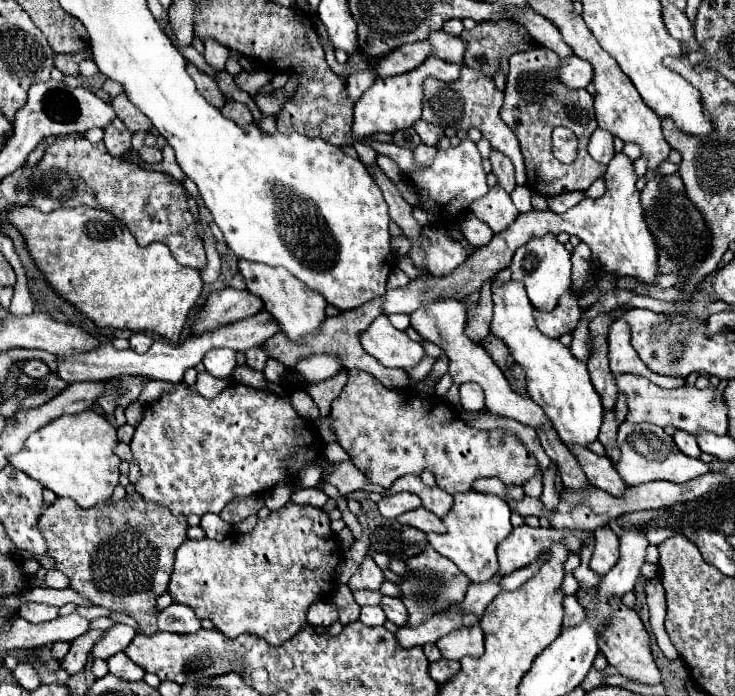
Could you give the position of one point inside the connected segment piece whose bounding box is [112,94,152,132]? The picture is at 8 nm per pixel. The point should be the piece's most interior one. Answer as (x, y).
(135, 121)

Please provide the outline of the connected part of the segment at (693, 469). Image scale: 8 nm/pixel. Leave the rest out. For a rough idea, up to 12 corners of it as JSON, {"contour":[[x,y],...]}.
{"contour":[[622,422],[616,470],[628,486],[710,472],[660,426]]}

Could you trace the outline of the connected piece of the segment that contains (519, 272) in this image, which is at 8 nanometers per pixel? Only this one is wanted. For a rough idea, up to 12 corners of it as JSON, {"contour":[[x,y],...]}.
{"contour":[[556,236],[520,246],[512,280],[538,312],[572,286],[570,252]]}

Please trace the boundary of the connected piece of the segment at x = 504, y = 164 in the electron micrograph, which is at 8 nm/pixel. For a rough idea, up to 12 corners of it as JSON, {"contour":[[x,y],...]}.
{"contour":[[492,150],[492,172],[508,194],[516,186],[514,166],[500,150]]}

